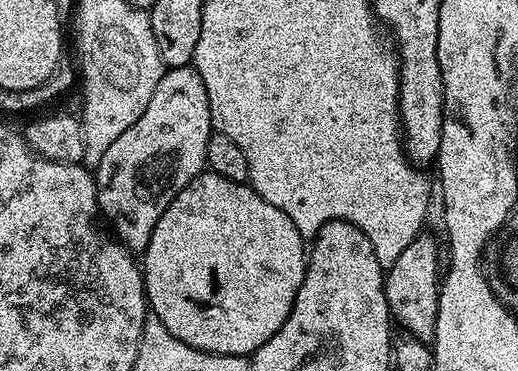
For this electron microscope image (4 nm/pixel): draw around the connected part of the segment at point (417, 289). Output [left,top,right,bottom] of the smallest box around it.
[385,230,443,342]

